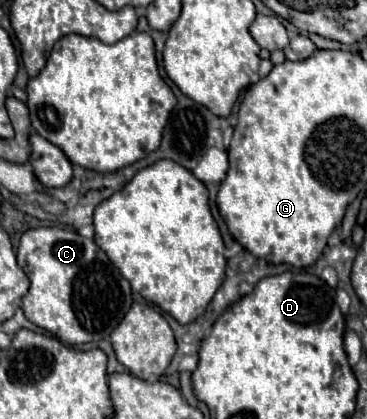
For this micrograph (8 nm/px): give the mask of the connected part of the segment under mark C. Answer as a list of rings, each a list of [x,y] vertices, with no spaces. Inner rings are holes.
[[[27,230],[17,248],[17,264],[31,280],[31,288],[23,296],[27,320],[51,332],[63,344],[75,346],[109,338],[133,304],[129,282],[93,240],[79,236],[75,230]]]

